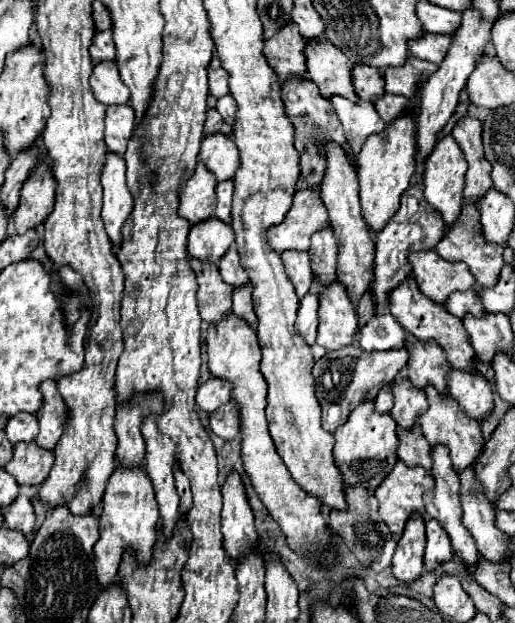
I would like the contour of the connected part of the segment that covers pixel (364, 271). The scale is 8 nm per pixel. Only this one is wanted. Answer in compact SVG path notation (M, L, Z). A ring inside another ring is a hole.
M323 144L325 150L325 178L321 182L321 200L329 212L329 222L335 230L335 238L339 244L339 256L337 256L337 280L345 284L347 294L353 302L361 298L361 294L367 290L369 282L373 280L373 258L375 258L375 244L369 236L369 228L361 216L359 206L359 182L357 182L357 168L347 160L347 154L339 144Z

